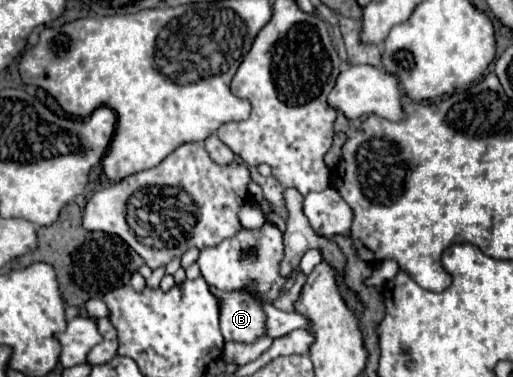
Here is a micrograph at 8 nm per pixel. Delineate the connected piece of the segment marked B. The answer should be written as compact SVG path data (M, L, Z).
M210 288L210 290L220 298L220 330L224 334L224 340L252 344L260 336L266 336L266 332L264 332L266 312L252 296L248 296L246 292L220 292L216 288Z

